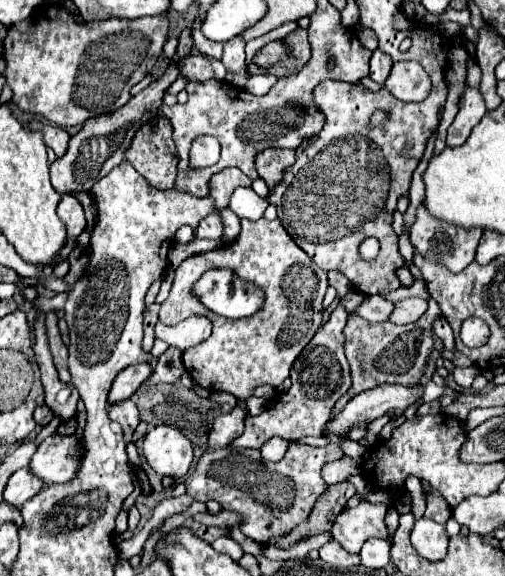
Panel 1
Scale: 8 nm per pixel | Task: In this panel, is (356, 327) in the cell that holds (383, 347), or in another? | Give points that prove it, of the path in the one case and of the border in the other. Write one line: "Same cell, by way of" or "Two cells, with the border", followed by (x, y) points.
Same cell, by way of (366, 338)

